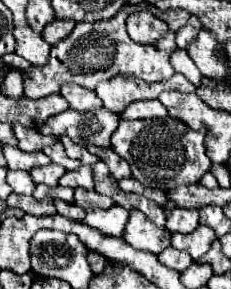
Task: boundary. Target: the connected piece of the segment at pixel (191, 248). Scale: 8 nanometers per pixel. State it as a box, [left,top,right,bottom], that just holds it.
[171,225,215,261]

